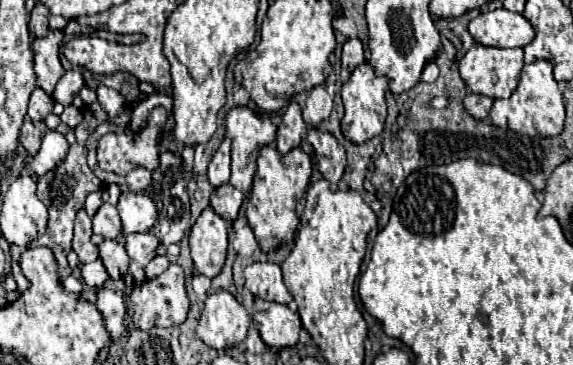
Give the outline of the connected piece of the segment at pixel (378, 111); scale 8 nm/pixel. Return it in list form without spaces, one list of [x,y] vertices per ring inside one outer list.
[[[347,39],[345,41],[341,63],[349,71],[355,69],[349,77],[349,81],[341,87],[341,99],[343,99],[343,107],[345,107],[345,115],[341,119],[341,133],[351,143],[359,145],[359,143],[365,143],[365,141],[377,137],[385,127],[385,117],[387,117],[385,91],[387,91],[389,81],[387,81],[387,77],[377,77],[373,73],[373,67],[369,63],[365,63],[363,45],[359,39]]]

